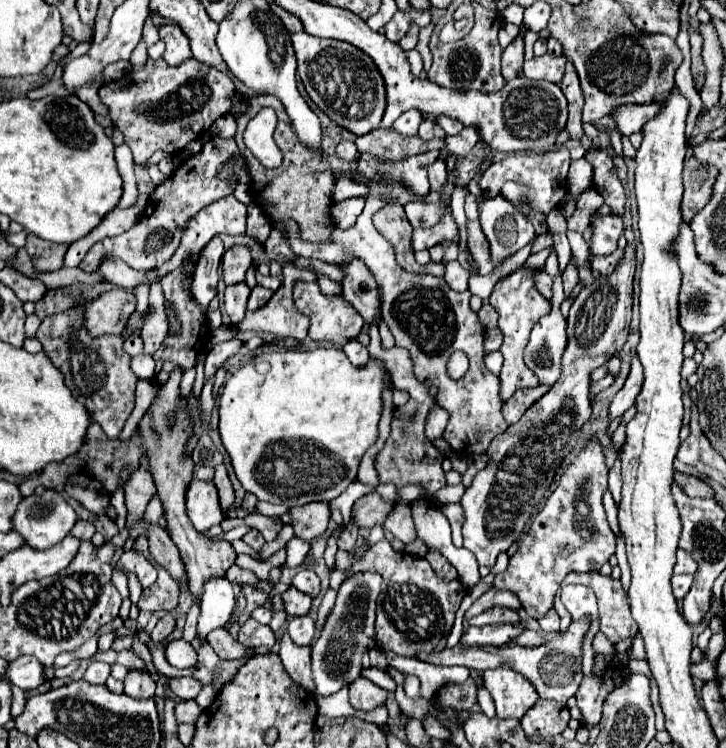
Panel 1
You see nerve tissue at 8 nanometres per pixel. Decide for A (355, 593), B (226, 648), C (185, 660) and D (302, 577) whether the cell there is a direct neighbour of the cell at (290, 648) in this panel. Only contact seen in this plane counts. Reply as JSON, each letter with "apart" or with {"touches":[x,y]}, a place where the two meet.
{"A":{"touches":[310,669]},"B":"apart","C":"apart","D":"apart"}

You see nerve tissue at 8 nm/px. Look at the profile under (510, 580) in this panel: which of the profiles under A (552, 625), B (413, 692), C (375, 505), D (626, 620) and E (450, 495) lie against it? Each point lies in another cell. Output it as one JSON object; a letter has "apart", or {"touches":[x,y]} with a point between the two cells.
{"A":{"touches":[545,613]},"B":"apart","C":"apart","D":{"touches":[578,572]},"E":"apart"}

